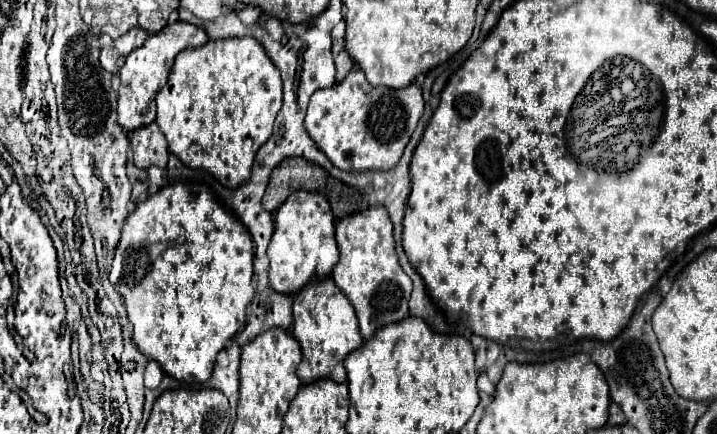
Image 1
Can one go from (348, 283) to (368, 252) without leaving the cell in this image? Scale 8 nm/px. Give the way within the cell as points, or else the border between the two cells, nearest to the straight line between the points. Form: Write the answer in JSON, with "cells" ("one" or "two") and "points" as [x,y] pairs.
{"cells":"one","points":[[345,278]]}

